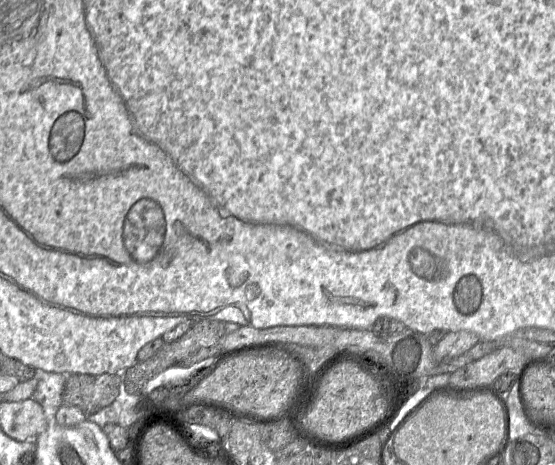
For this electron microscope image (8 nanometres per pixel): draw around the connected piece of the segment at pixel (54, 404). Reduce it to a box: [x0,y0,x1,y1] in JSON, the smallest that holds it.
[32,369,66,424]

